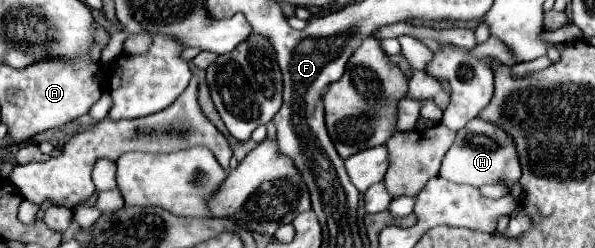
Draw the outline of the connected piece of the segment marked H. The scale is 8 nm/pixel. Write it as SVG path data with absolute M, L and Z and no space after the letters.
M475 118L463 130L457 132L457 138L451 150L445 154L439 174L449 182L467 184L473 188L481 188L485 184L499 184L505 180L519 180L521 164L517 156L517 146L513 138L497 124L483 118Z

